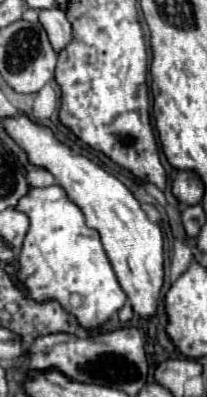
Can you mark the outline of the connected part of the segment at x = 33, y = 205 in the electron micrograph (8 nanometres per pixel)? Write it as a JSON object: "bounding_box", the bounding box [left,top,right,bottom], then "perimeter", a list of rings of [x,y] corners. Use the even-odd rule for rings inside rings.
{"bounding_box":[16,186,126,328],"perimeter":[[[60,186],[30,188],[16,204],[30,220],[24,246],[18,256],[16,276],[36,302],[56,300],[68,314],[76,318],[82,328],[96,328],[106,324],[126,302],[116,274],[102,248],[100,234],[84,224],[82,210],[70,202]],[[72,296],[80,296],[78,306],[70,306]]]}

